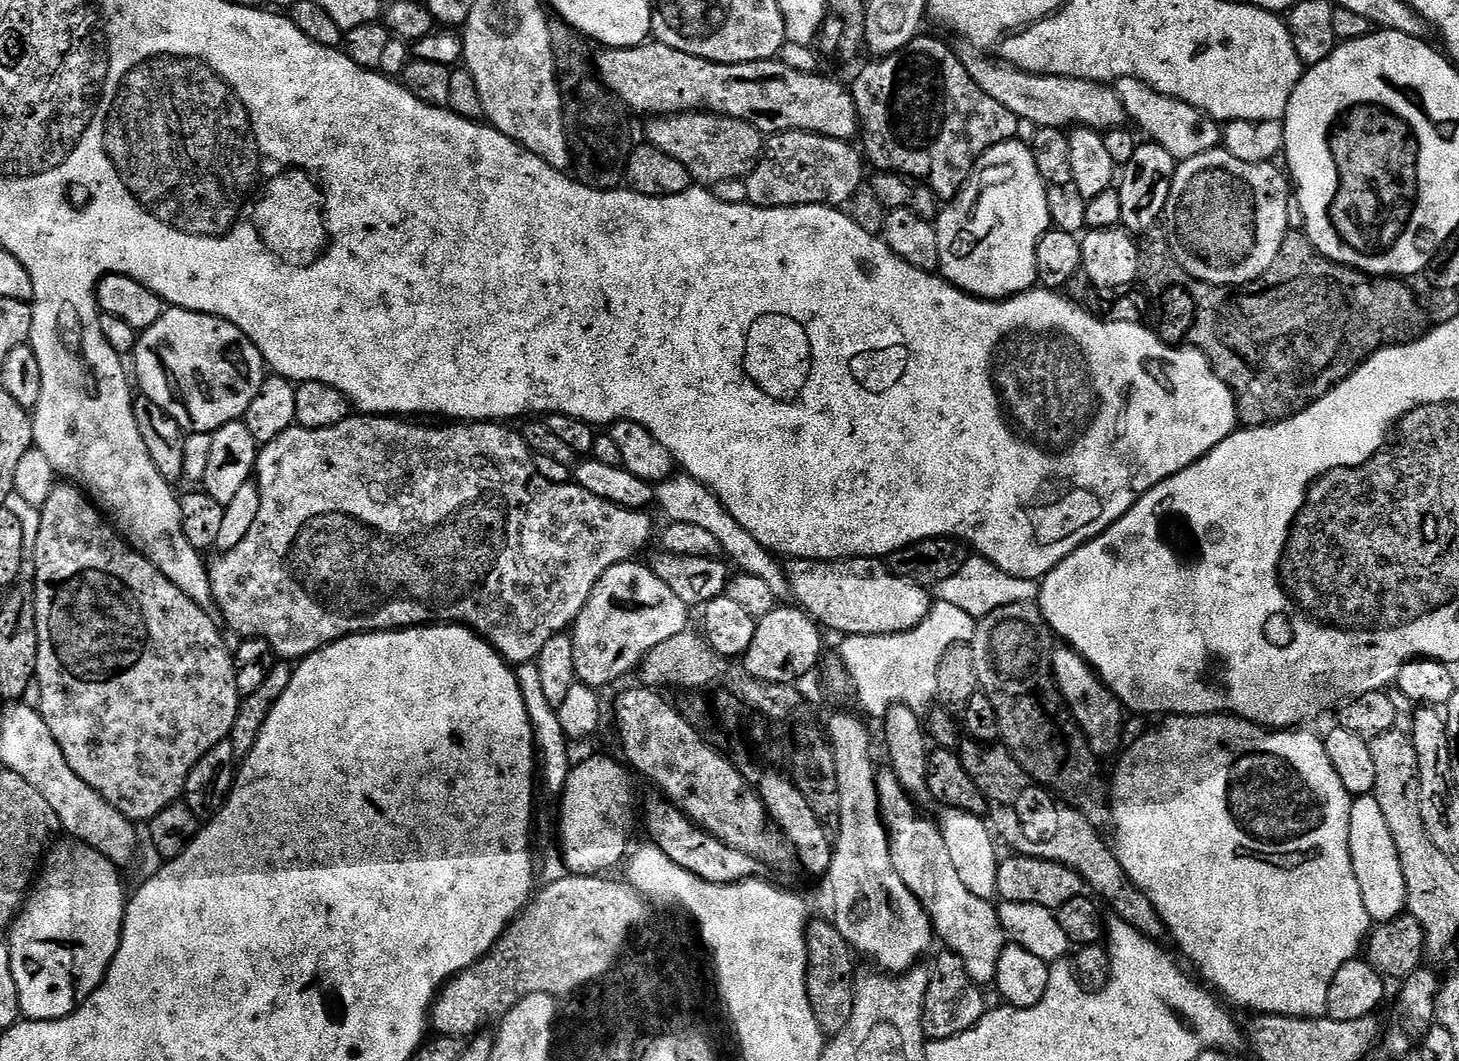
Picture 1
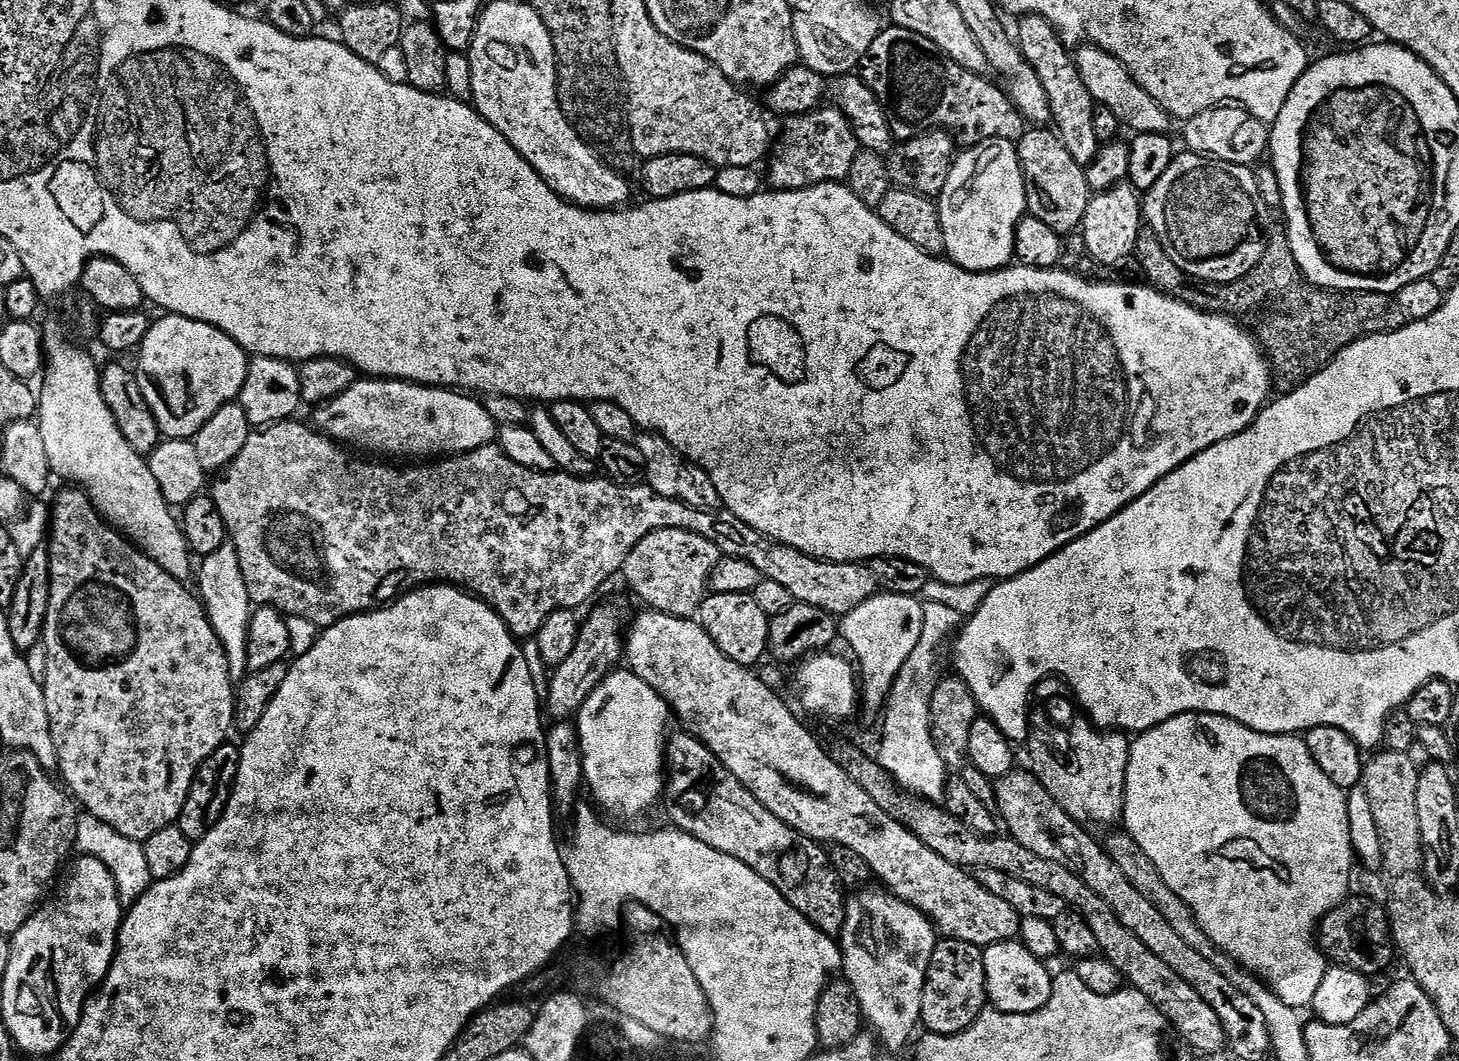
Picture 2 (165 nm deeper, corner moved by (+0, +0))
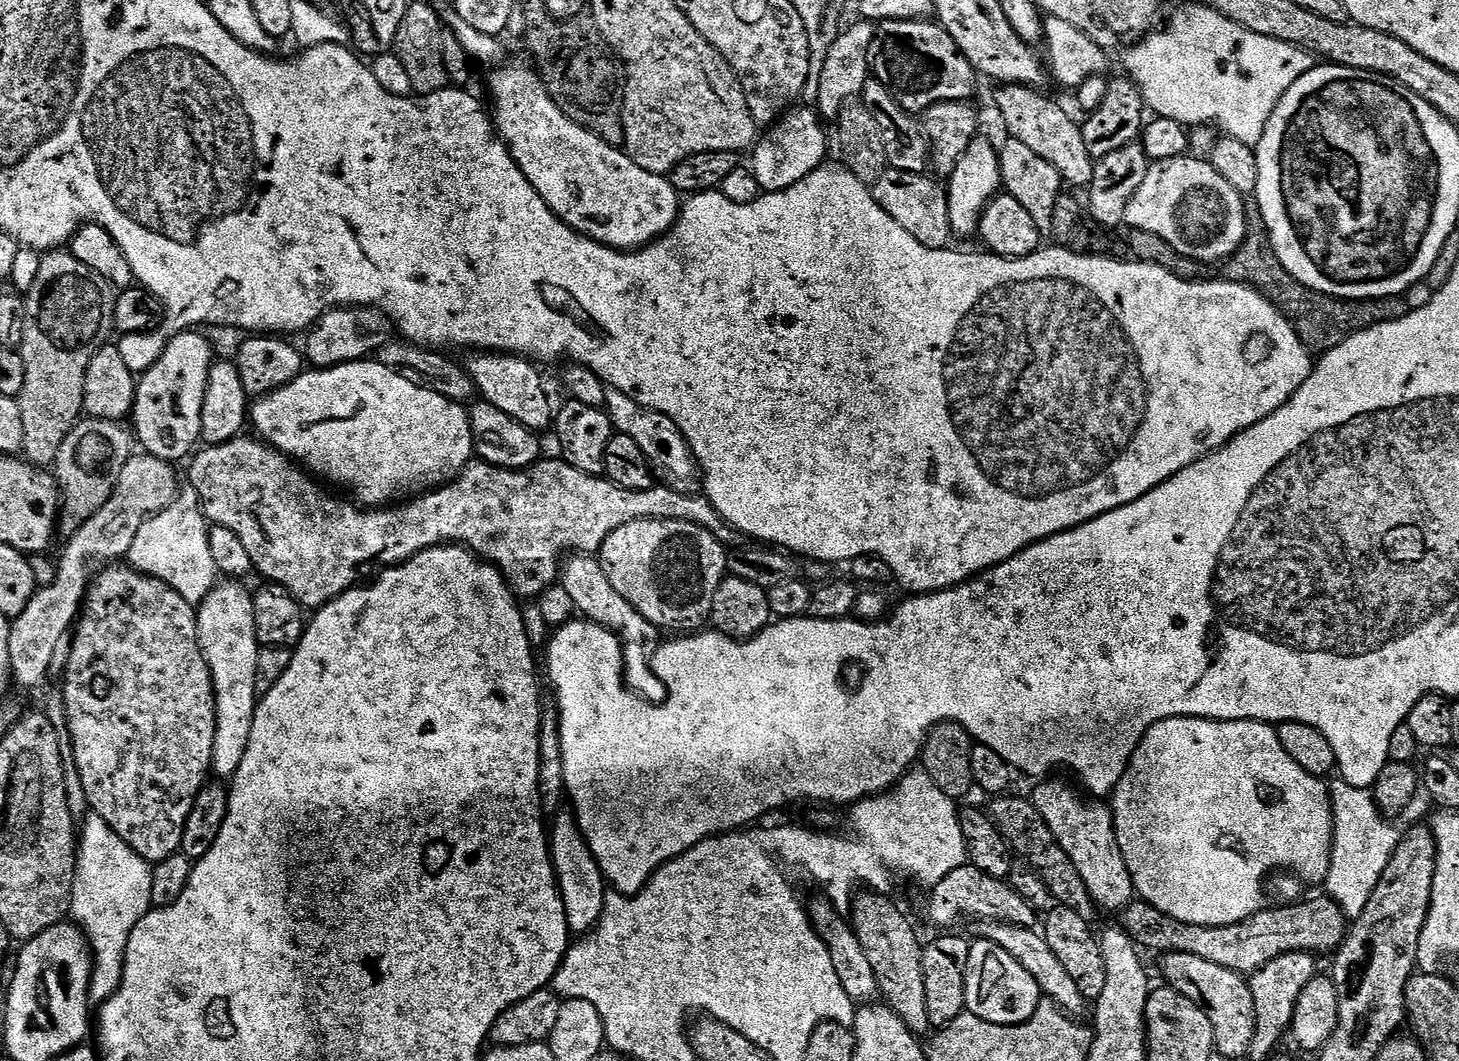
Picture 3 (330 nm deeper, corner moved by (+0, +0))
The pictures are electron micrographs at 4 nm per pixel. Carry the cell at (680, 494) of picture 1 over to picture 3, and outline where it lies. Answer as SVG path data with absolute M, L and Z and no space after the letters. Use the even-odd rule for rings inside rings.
M605 387L604 408L612 419L613 429L626 434L626 438L634 438L634 442L638 442L642 454L646 454L655 479L663 487L689 494L697 491L698 465L696 457L692 455L687 440L669 416L642 406L638 402L634 402L634 398L609 387Z

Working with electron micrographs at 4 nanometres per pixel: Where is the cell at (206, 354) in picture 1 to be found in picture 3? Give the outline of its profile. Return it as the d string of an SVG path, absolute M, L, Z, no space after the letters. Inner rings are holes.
M180 330L175 334L177 336L169 339L166 350L162 350L162 358L139 377L130 417L139 447L141 444L147 455L169 462L187 457L197 447L208 375L214 363L212 348L206 337L199 336L199 331Z

